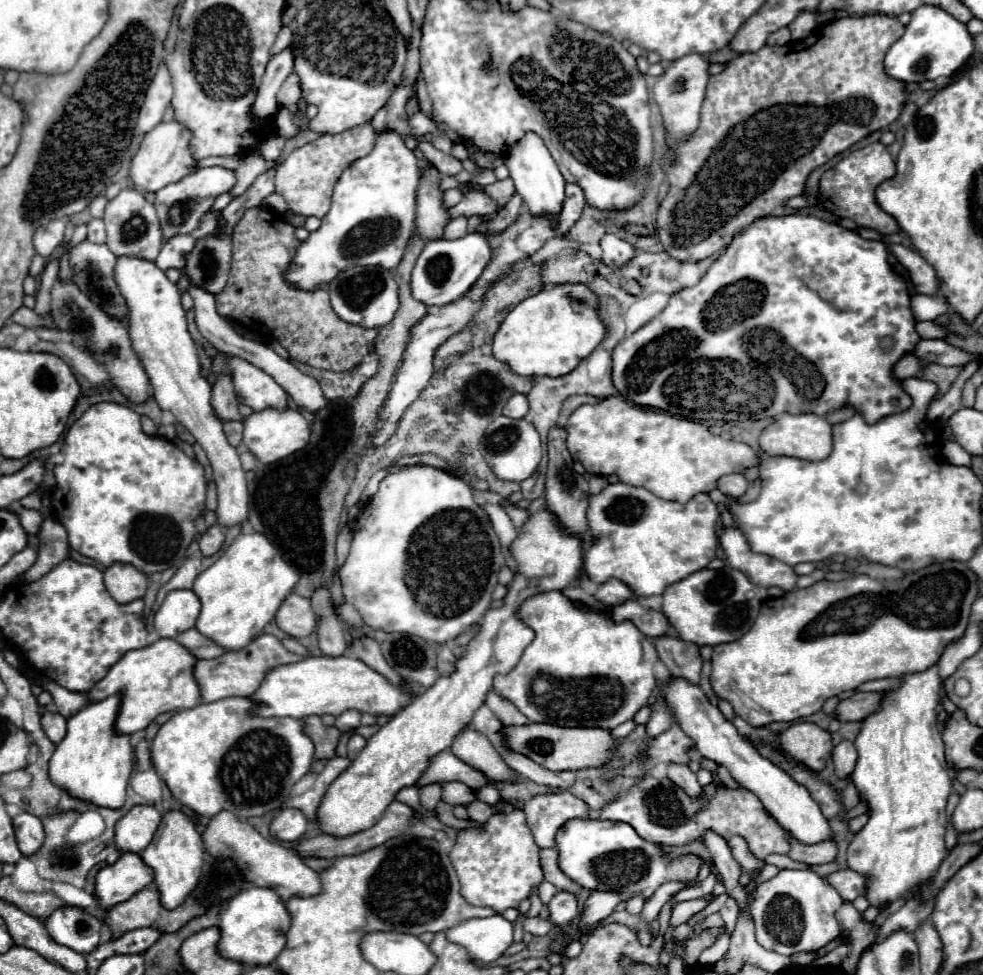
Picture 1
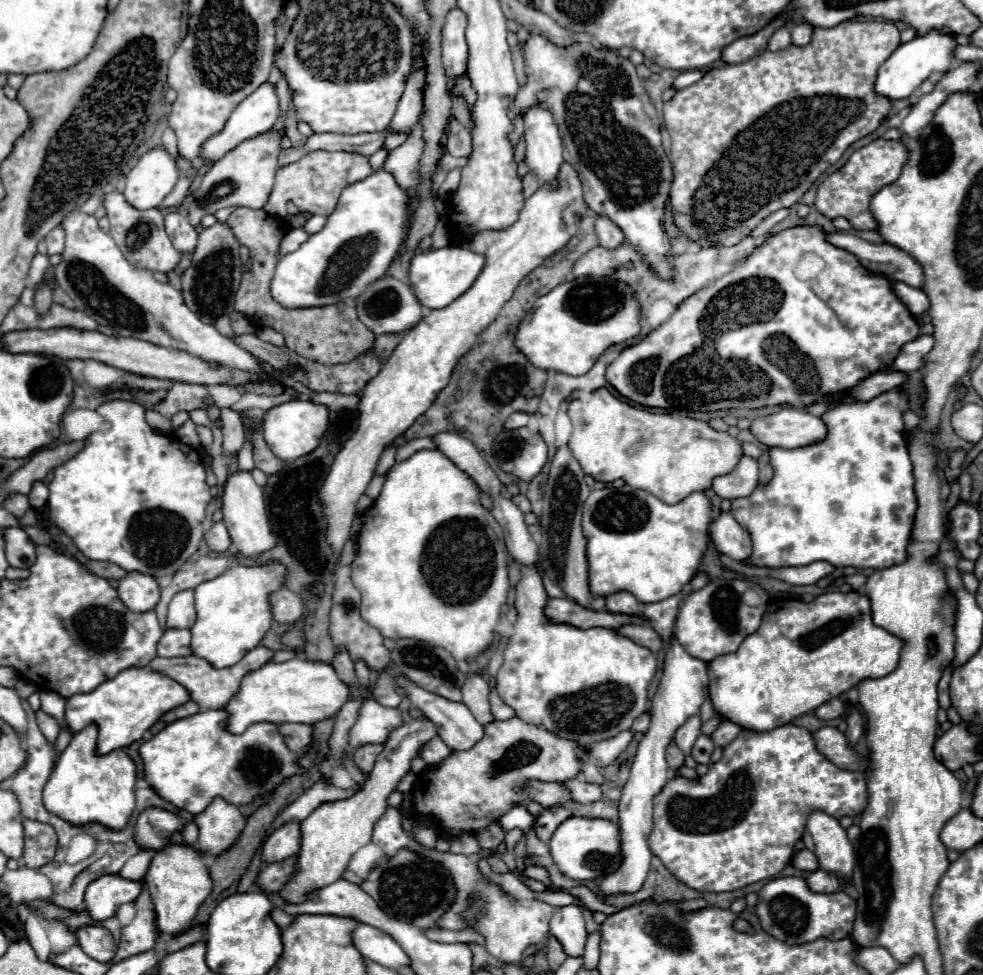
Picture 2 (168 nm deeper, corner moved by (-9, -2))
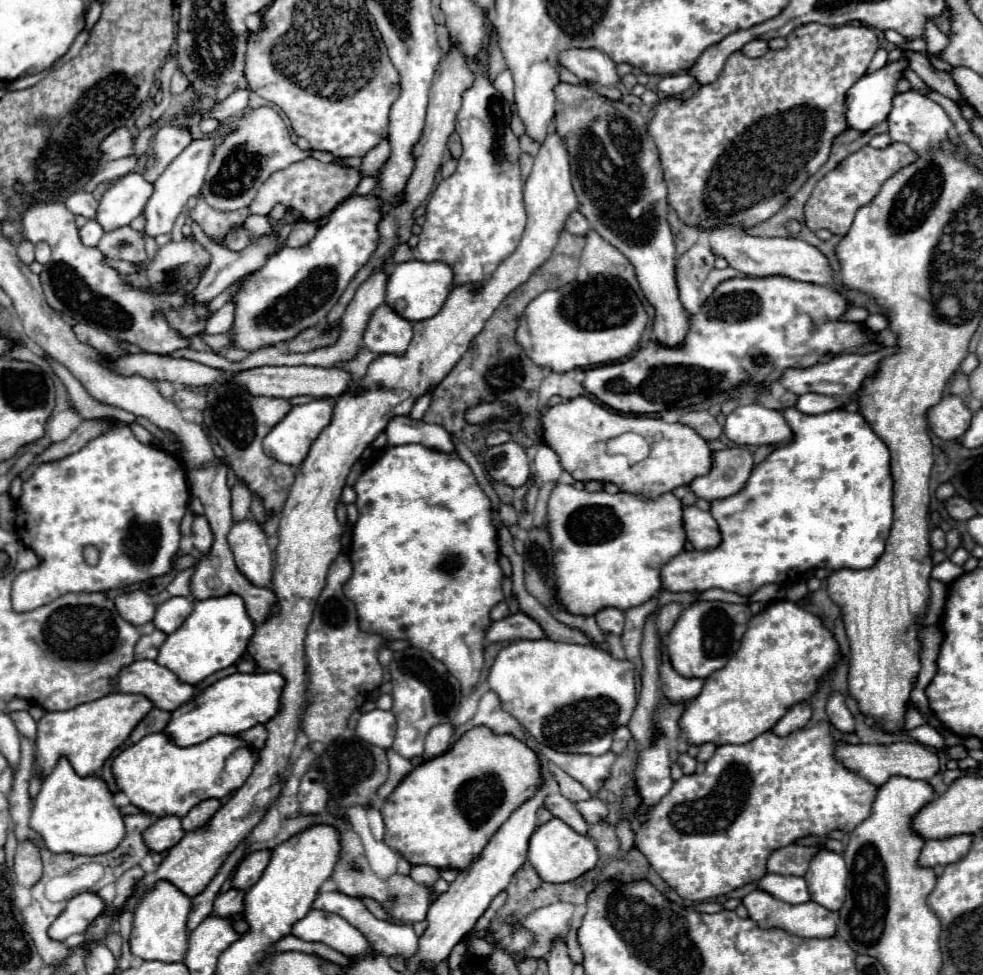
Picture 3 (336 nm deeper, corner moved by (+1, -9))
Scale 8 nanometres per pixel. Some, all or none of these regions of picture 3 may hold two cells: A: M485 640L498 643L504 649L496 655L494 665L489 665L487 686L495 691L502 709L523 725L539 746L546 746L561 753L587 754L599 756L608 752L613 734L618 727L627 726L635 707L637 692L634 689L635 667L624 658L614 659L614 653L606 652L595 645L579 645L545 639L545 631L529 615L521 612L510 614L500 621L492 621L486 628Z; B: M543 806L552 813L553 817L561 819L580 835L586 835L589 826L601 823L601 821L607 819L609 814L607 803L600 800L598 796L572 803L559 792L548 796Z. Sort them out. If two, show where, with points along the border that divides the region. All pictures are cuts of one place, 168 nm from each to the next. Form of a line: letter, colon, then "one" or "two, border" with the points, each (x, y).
A: two, border (544, 638), (517, 638), (504, 644)
B: two, border (575, 803), (575, 808), (589, 825)

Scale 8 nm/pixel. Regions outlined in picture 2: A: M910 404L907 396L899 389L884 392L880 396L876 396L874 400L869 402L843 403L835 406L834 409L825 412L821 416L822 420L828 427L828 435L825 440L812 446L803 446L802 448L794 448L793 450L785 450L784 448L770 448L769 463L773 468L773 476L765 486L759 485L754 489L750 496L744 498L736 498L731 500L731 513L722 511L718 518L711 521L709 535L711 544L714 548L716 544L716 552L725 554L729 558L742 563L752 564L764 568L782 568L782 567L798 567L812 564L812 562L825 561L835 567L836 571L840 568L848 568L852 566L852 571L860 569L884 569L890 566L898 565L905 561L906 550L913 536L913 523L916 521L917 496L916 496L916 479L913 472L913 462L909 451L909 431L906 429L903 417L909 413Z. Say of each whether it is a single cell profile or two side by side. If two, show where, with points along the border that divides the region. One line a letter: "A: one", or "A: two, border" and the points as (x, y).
A: two, border (731, 513), (747, 531), (751, 539), (751, 553), (747, 562)

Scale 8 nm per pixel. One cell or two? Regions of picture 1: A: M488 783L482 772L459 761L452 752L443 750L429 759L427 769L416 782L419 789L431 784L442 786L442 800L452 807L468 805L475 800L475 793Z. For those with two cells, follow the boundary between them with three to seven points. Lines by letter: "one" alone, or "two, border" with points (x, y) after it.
A: two, border (440, 784), (445, 781), (461, 781), (473, 791)

